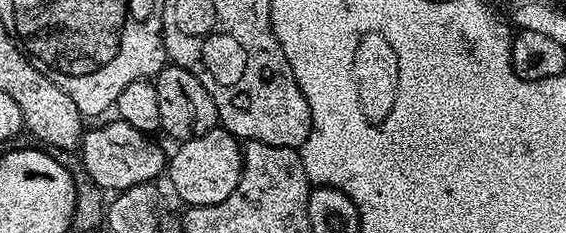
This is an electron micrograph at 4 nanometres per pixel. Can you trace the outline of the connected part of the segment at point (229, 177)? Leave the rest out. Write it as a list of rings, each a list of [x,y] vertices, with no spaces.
[[[223,127],[206,131],[206,135],[198,135],[198,139],[190,139],[179,146],[176,154],[171,154],[166,165],[166,178],[172,189],[185,202],[185,206],[217,205],[222,203],[238,187],[238,179],[242,175],[244,154],[241,142],[233,133]]]

